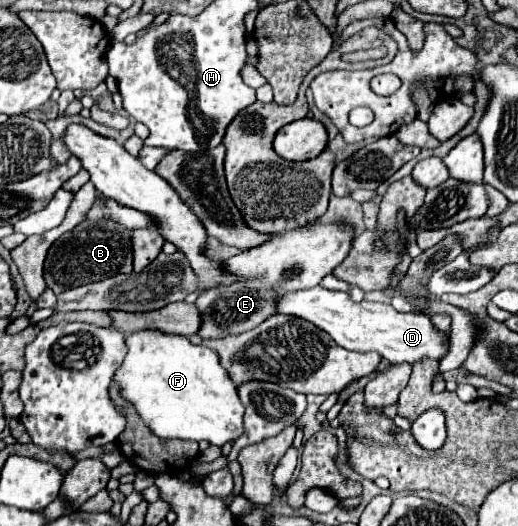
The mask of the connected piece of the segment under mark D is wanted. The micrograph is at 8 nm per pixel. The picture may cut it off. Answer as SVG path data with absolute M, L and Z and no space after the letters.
M313 287L305 291L297 291L293 295L285 295L281 303L277 303L277 313L297 315L301 319L311 321L313 325L327 331L337 345L349 351L369 353L375 351L391 363L417 363L421 359L443 359L449 353L449 335L439 331L429 315L425 313L399 313L391 305L361 301L353 303L347 293L327 291L323 287Z

